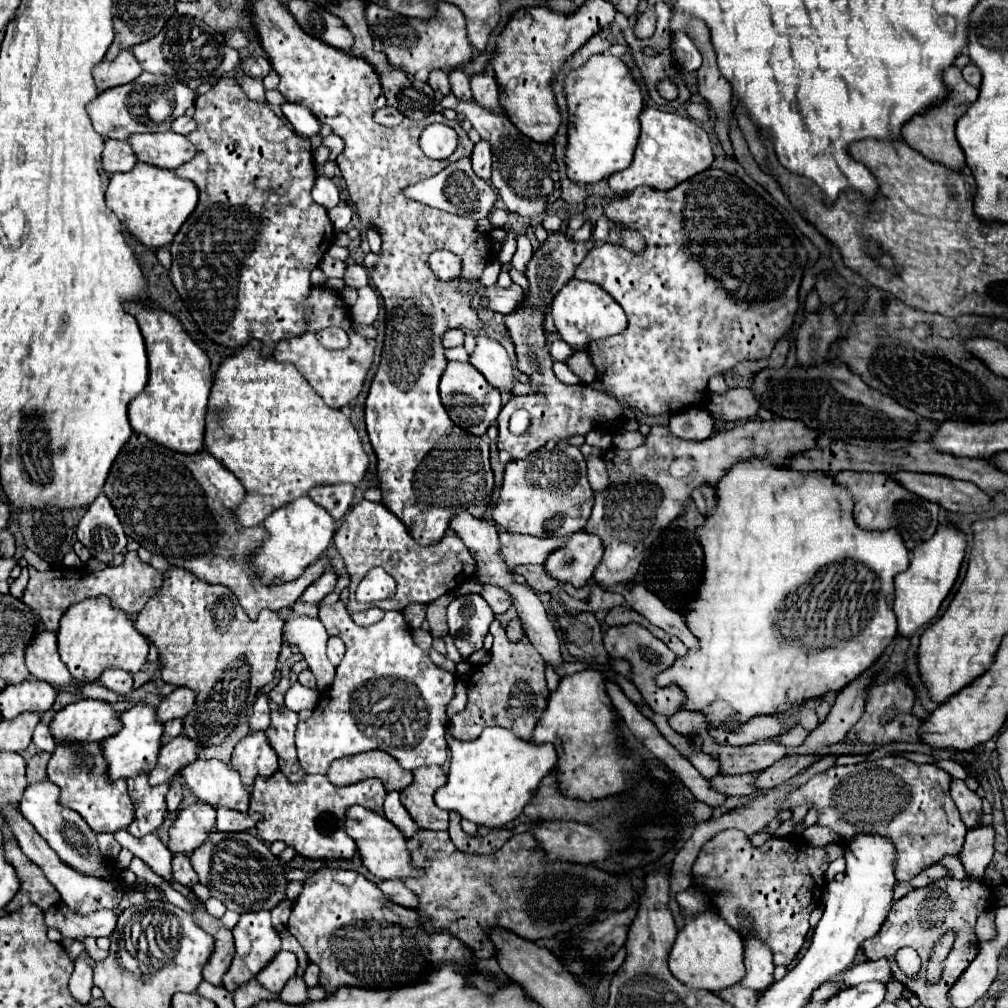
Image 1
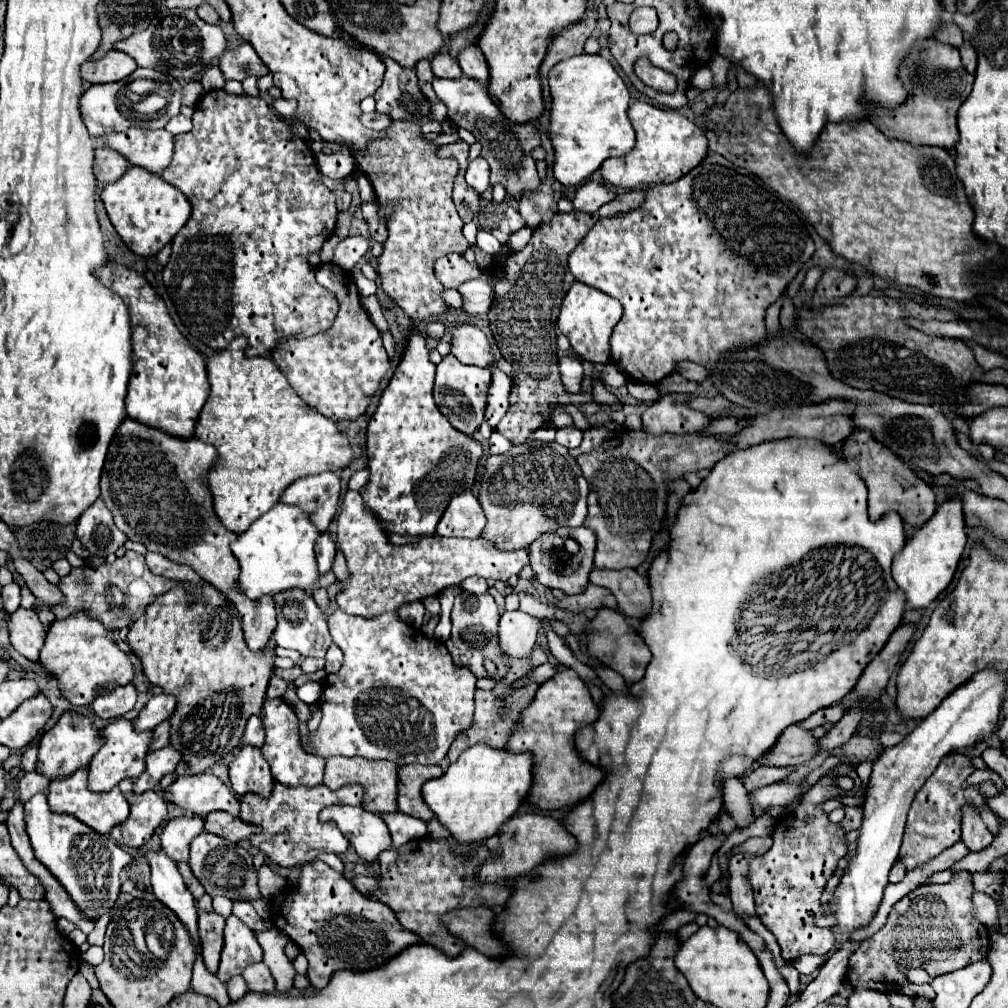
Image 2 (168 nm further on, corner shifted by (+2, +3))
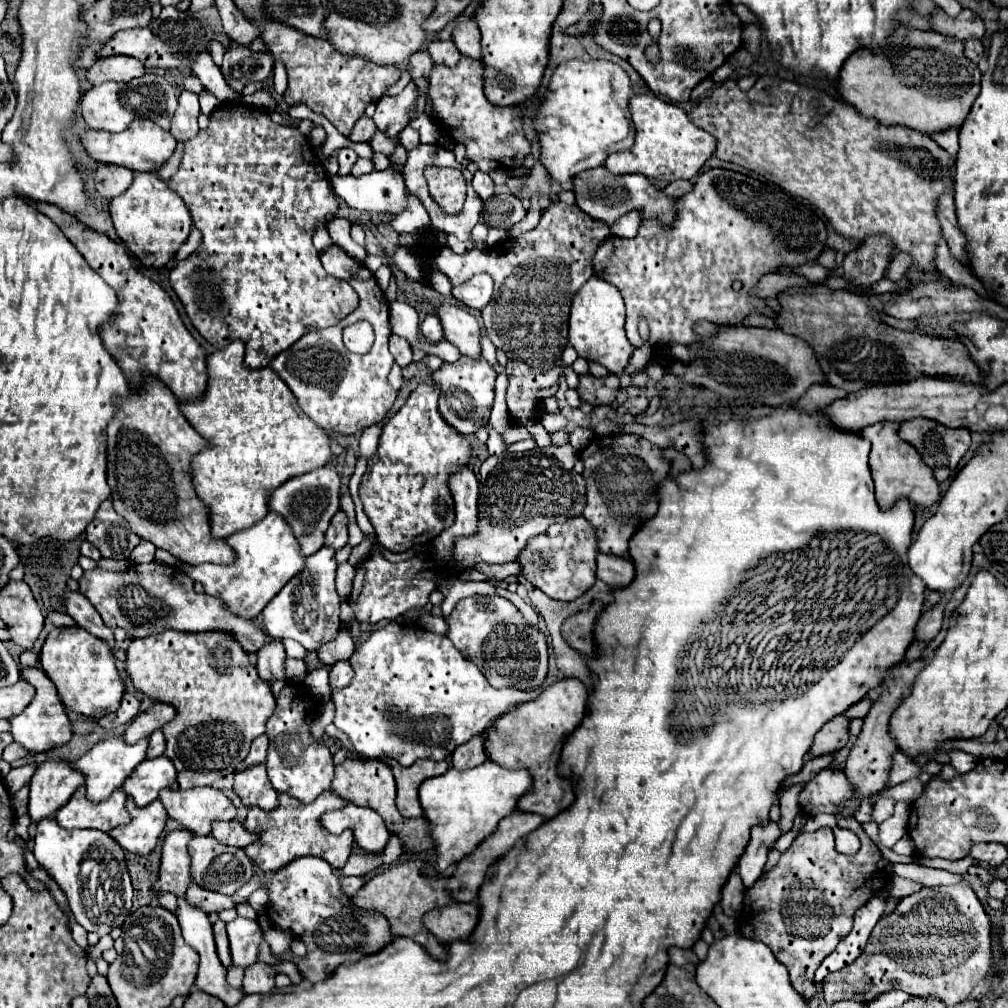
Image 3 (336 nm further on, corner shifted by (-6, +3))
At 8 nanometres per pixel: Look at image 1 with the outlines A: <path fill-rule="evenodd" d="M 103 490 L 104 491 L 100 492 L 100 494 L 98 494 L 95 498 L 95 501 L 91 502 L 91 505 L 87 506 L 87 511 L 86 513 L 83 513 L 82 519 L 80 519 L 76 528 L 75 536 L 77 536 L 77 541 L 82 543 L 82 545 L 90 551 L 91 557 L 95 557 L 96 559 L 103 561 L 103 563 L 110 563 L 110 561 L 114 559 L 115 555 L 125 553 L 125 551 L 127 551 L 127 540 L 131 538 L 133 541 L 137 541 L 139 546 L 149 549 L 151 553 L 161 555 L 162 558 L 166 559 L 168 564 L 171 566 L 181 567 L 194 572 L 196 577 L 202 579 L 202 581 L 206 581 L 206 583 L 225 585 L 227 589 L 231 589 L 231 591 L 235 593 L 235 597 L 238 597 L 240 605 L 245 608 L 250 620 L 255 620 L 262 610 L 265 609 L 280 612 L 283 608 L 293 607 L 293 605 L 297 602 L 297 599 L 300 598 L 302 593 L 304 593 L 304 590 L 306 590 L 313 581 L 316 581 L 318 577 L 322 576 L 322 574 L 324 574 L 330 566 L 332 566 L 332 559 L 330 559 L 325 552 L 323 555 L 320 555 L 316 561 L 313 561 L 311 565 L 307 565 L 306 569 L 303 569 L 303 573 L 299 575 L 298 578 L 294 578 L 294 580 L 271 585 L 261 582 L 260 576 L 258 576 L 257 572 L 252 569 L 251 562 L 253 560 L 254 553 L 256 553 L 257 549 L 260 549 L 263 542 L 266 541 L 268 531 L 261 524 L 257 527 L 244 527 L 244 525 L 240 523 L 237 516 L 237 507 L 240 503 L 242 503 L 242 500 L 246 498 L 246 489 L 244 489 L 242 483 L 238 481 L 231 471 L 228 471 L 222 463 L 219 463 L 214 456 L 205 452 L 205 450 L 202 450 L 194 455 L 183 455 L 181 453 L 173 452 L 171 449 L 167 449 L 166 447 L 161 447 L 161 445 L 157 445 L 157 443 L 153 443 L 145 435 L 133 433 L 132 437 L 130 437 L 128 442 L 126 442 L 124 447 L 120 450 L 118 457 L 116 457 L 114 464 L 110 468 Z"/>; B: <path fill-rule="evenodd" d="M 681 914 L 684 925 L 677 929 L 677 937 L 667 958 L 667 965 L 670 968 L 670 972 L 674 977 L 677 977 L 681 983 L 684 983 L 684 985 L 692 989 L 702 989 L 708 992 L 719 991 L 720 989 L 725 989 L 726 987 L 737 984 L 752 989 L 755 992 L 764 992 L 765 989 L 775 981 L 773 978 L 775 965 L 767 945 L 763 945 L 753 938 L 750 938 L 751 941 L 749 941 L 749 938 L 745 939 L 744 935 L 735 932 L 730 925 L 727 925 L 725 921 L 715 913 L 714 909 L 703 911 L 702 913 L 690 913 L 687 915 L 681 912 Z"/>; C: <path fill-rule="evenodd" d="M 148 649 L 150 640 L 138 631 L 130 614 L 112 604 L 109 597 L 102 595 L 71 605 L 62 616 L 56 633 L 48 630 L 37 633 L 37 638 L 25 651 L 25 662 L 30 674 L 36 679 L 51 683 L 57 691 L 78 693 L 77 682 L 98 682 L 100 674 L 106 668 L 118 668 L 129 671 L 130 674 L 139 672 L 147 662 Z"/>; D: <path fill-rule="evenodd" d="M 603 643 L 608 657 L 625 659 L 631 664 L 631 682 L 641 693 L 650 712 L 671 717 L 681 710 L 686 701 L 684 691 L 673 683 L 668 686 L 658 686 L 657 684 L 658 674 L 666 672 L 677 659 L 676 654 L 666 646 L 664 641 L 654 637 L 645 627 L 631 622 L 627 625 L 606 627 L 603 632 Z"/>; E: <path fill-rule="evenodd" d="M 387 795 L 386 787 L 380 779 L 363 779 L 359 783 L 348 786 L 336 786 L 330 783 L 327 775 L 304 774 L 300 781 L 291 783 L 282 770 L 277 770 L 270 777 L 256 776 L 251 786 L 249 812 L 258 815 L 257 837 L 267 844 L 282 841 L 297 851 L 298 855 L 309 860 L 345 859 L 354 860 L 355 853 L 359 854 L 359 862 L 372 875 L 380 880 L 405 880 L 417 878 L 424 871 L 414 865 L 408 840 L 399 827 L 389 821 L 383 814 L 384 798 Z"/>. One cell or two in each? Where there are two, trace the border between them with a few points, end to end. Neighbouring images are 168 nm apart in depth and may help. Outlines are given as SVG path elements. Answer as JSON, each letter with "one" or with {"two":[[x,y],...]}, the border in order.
{"A":{"two":[[104,491],[109,499],[109,503],[117,514],[117,519],[124,534],[128,538]]},"B":{"two":[[745,939],[743,942],[744,972],[739,983]]},"C":{"two":[[56,633],[59,658],[76,682]]},"D":"one","E":{"two":[[382,814],[361,805],[353,805],[345,812],[345,830],[355,842],[357,852]]}}

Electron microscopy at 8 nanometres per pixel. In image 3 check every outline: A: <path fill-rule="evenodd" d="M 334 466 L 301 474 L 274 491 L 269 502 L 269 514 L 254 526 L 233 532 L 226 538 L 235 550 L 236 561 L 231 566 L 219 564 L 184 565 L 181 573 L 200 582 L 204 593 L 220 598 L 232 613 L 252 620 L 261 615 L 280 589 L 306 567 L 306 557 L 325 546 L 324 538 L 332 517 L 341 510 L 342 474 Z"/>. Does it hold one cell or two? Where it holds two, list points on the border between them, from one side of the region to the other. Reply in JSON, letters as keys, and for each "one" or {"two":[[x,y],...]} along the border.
{"A":{"two":[[269,511],[275,511],[283,518],[299,542],[300,551],[307,556]]}}

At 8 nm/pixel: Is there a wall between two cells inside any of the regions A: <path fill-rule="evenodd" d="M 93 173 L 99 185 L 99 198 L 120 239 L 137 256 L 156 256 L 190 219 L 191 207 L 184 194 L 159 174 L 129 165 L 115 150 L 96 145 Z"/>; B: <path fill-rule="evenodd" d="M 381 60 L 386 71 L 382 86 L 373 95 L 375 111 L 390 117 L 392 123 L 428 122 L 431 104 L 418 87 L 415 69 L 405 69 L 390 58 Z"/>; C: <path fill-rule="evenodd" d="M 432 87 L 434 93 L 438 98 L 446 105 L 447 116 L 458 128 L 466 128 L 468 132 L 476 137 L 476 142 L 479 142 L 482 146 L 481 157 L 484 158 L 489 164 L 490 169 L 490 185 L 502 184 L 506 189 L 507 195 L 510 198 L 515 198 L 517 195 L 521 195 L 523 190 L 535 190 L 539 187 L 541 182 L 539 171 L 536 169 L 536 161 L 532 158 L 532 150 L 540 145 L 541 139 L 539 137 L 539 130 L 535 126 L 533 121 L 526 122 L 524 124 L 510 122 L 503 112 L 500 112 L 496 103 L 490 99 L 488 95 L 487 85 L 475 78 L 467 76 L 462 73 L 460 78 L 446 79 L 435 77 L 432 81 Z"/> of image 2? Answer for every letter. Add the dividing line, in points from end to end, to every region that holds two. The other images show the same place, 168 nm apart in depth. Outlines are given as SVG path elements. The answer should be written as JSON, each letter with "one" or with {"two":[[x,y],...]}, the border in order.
{"A":{"two":[[129,165],[118,179],[100,188]]},"B":"one","C":"one"}

